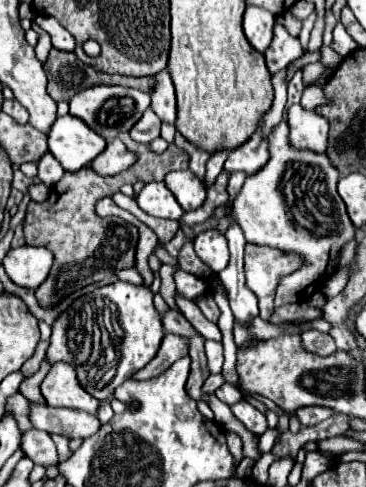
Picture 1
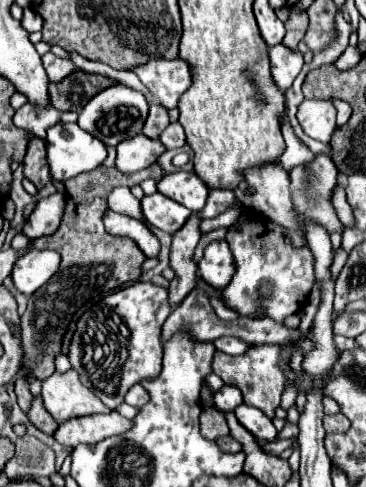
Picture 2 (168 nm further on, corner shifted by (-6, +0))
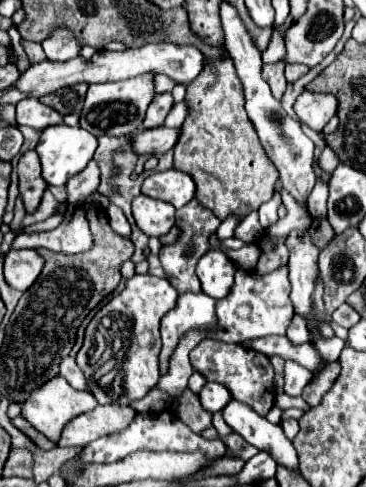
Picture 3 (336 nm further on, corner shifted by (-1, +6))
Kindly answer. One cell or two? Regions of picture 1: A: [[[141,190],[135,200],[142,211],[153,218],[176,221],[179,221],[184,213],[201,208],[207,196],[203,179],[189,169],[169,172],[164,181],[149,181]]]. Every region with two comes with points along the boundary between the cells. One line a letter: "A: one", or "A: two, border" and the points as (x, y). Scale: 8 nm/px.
A: two, border (164, 181), (165, 186), (185, 212)

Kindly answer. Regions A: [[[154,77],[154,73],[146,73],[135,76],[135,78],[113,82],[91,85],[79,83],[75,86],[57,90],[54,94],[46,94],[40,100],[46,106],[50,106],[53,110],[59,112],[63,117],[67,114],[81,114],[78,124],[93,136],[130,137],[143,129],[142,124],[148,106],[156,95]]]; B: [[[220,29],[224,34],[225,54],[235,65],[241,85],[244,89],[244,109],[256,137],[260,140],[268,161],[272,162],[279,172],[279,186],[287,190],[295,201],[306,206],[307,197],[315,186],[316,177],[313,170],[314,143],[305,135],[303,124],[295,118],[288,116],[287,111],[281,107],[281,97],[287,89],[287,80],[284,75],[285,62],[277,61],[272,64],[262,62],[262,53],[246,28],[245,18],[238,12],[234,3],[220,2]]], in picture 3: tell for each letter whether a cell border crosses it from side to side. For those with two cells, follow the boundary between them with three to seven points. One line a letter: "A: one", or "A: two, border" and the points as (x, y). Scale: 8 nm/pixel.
A: two, border (88, 85), (83, 99), (80, 113)
B: two, border (264, 64), (261, 67), (262, 78), (268, 85), (270, 92), (279, 100)

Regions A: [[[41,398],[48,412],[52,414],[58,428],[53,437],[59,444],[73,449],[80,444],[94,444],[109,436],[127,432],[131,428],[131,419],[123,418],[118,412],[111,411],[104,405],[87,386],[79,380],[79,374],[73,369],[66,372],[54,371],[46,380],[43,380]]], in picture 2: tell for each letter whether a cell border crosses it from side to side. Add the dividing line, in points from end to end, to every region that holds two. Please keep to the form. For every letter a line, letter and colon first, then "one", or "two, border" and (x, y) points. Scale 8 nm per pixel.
A: two, border (111, 411), (70, 417), (59, 424)

